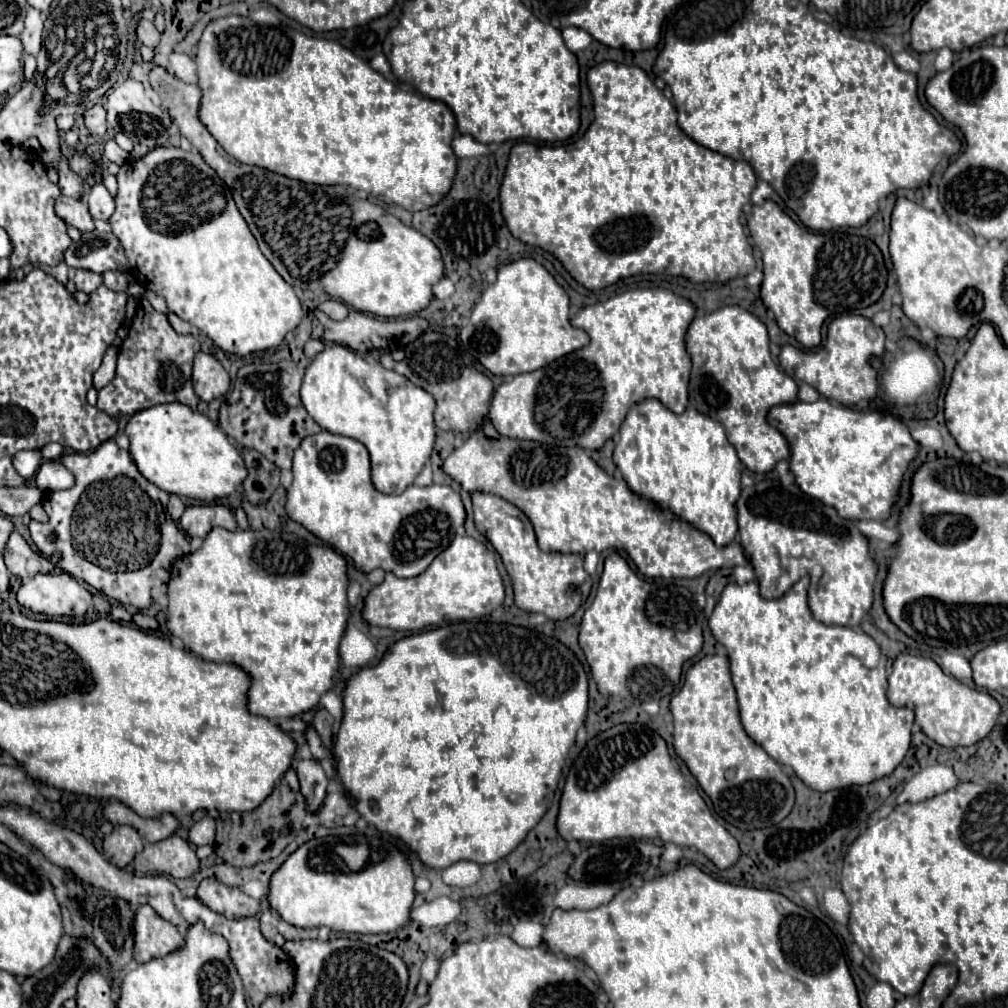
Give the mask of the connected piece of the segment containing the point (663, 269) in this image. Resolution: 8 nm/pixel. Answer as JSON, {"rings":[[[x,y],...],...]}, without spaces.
{"rings":[[[604,61],[588,71],[588,85],[594,97],[594,121],[584,137],[580,137],[576,143],[564,143],[564,145],[534,145],[534,143],[518,143],[510,151],[506,175],[500,187],[500,199],[502,199],[502,215],[506,215],[506,225],[510,227],[510,233],[528,243],[542,247],[556,255],[566,271],[582,283],[586,289],[604,289],[620,279],[640,275],[640,273],[658,273],[672,276],[688,277],[695,283],[702,282],[726,282],[728,279],[744,277],[750,271],[754,271],[756,261],[752,255],[752,245],[746,239],[744,227],[740,223],[740,213],[746,203],[750,203],[750,193],[758,185],[758,177],[754,169],[746,161],[734,161],[730,157],[724,157],[716,151],[710,151],[706,147],[700,147],[696,141],[692,141],[680,127],[678,127],[678,113],[674,105],[664,97],[664,93],[652,83],[652,79],[646,75],[644,69],[636,65],[624,65],[616,61]]]}

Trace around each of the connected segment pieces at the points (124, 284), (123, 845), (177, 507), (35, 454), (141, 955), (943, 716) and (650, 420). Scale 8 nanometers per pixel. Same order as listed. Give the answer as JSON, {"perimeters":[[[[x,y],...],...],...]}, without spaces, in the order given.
{"perimeters":[[[[106,271],[102,277],[104,277],[104,285],[110,291],[126,291],[132,279],[130,273],[120,273],[120,271]]],[[[114,827],[114,831],[104,839],[104,857],[116,867],[124,869],[132,863],[136,853],[142,851],[142,839],[134,827]]],[[[170,495],[170,501],[168,501],[168,513],[170,513],[170,517],[172,517],[174,521],[178,521],[178,519],[182,517],[184,509],[186,509],[186,503],[184,503],[178,495]]],[[[18,451],[18,455],[14,455],[14,467],[24,479],[32,479],[40,463],[42,463],[40,451]]],[[[150,905],[134,911],[134,959],[146,963],[182,947],[182,933],[176,925],[162,919]]],[[[902,653],[888,677],[888,701],[894,707],[908,707],[916,713],[916,725],[942,747],[974,745],[984,739],[1000,715],[1000,705],[986,691],[976,691],[946,675],[932,659]]],[[[644,399],[632,405],[620,427],[614,463],[634,493],[694,523],[694,527],[708,533],[718,547],[734,541],[738,531],[736,501],[740,497],[740,461],[718,421],[694,409],[676,415],[658,399]]]]}

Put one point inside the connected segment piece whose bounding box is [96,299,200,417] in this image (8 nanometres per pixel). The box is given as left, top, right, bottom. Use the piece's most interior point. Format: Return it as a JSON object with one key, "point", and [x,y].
{"point":[155,363]}

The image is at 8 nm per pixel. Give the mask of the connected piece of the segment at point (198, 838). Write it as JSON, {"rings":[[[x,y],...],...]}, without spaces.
{"rings":[[[212,815],[202,817],[200,821],[196,821],[188,833],[190,843],[194,845],[212,845],[214,843],[214,835],[216,835],[216,823]]]}

